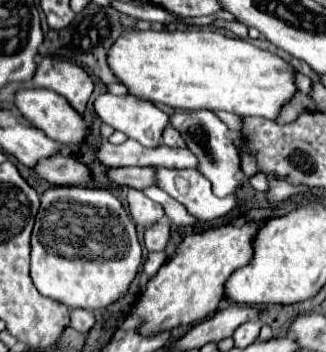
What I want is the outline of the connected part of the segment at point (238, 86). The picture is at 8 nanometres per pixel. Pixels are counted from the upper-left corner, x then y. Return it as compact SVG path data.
M133 30L125 32L109 48L109 66L113 74L127 86L129 94L161 102L175 108L205 108L225 110L239 116L261 116L275 120L283 106L289 104L299 92L295 84L295 68L281 56L261 50L247 40L231 38L215 30L189 30L189 32L155 32L155 30Z

